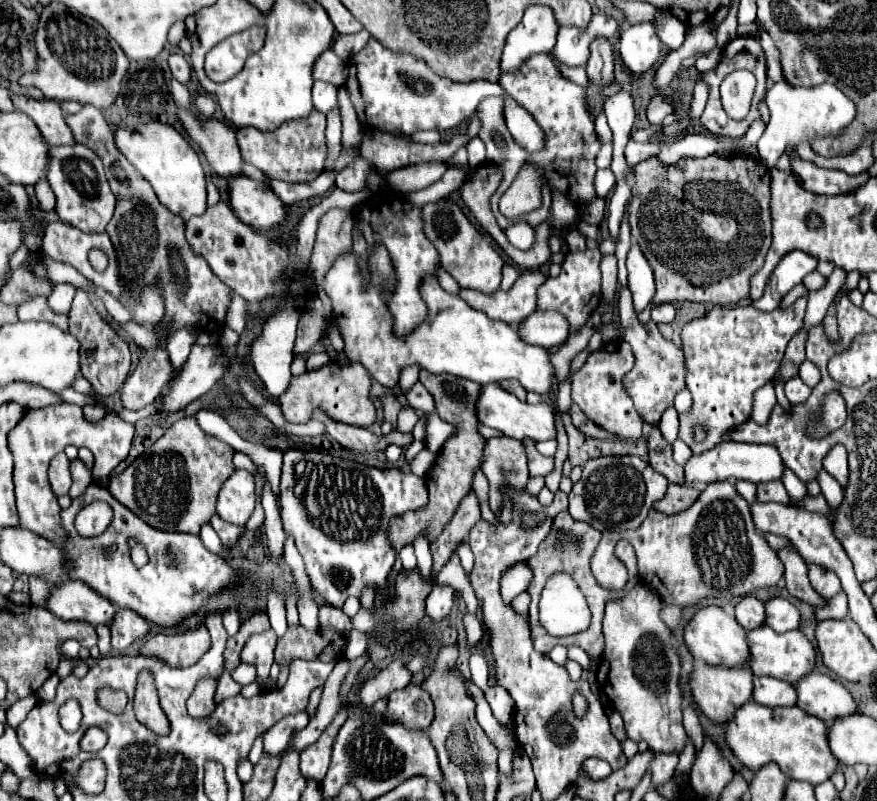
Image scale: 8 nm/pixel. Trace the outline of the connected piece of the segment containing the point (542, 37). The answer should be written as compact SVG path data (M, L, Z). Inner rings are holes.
M532 5L526 9L520 25L508 35L500 71L512 73L536 53L550 53L556 43L558 25L552 17L552 11L544 5Z

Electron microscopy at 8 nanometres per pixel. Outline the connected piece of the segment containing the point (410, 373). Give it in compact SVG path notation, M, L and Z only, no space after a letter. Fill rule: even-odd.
M412 365L412 369L404 369L404 373L400 375L400 383L398 383L402 393L412 389L412 385L418 381L418 373L420 373L420 369L416 369L414 365Z

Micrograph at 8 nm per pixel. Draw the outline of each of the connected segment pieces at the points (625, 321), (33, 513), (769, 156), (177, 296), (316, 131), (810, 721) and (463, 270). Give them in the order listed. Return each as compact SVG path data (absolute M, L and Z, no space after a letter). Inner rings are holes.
M628 287L618 289L618 313L620 313L620 323L624 325L626 333L622 339L626 339L634 351L636 363L634 369L626 375L626 389L636 405L636 411L644 417L646 423L658 423L664 409L672 405L676 391L686 387L684 383L684 363L682 363L682 349L676 347L672 341L666 341L656 323L646 323L642 325L636 315L632 313L632 297Z
M58 403L26 411L24 419L8 435L8 443L14 453L14 485L16 485L16 507L18 507L20 527L34 531L40 537L46 537L48 541L62 543L64 531L60 527L60 505L48 483L50 459L60 451L64 451L66 445L85 447L92 451L94 456L92 477L94 481L102 481L108 479L114 467L128 457L130 443L135 433L136 427L132 423L126 423L116 411L106 411L104 419L96 423L84 419L82 407L78 405Z
M778 81L768 89L766 105L770 109L770 121L764 135L758 141L760 159L772 169L778 157L786 151L788 143L796 147L802 139L814 139L816 135L836 135L854 119L854 103L836 85L818 85L812 89L794 89L786 81Z
M84 105L80 113L68 115L66 123L72 129L76 143L88 145L104 161L110 189L116 195L114 217L108 223L106 231L110 233L116 255L120 257L124 279L138 281L140 285L164 283L164 321L174 319L174 329L184 327L188 323L196 323L198 327L202 323L202 329L216 331L220 325L224 325L224 317L230 303L230 289L220 279L216 279L208 263L204 263L204 257L194 253L194 249L186 241L184 221L158 201L150 183L144 177L140 177L118 153L112 141L112 129L106 123L102 111L92 105ZM144 209L152 211L152 217L144 215Z
M314 111L310 117L288 121L276 131L260 131L256 127L238 129L238 147L242 159L264 171L270 179L282 179L288 183L310 183L324 171L324 161L328 157L324 129L326 115Z
M748 701L734 711L734 717L728 723L720 727L724 729L726 747L754 773L766 763L774 761L788 777L818 785L820 781L826 781L836 769L836 757L830 753L826 741L826 723L798 707L772 709Z
M444 197L436 203L424 205L422 223L424 223L424 235L434 243L434 247L440 253L440 263L458 281L460 287L478 289L482 293L492 293L500 287L504 259L494 251L490 239L474 227L474 223L464 215L464 211L452 199Z

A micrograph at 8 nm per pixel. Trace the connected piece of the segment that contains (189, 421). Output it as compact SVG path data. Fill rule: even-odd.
M182 417L176 421L150 449L146 449L140 457L136 457L120 475L110 477L108 491L116 501L128 507L134 515L138 515L144 523L154 529L170 531L170 533L190 533L198 535L204 523L210 523L212 515L216 515L216 501L224 481L236 471L232 463L234 449L212 435L206 435L194 417Z

